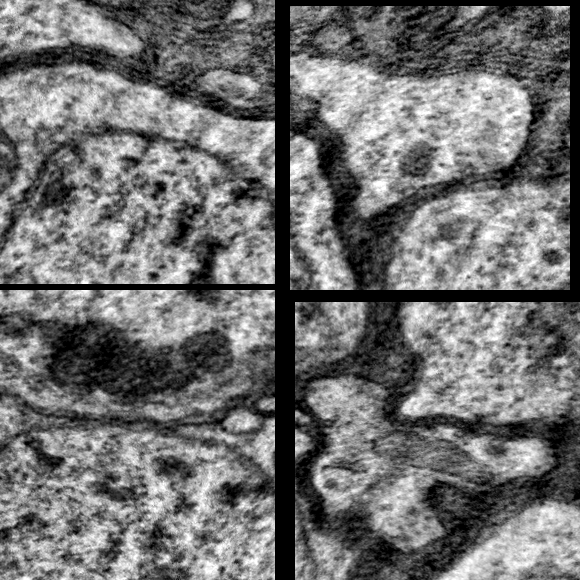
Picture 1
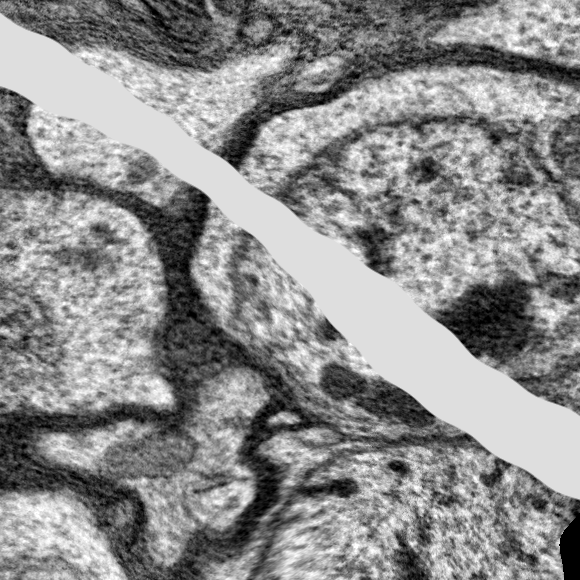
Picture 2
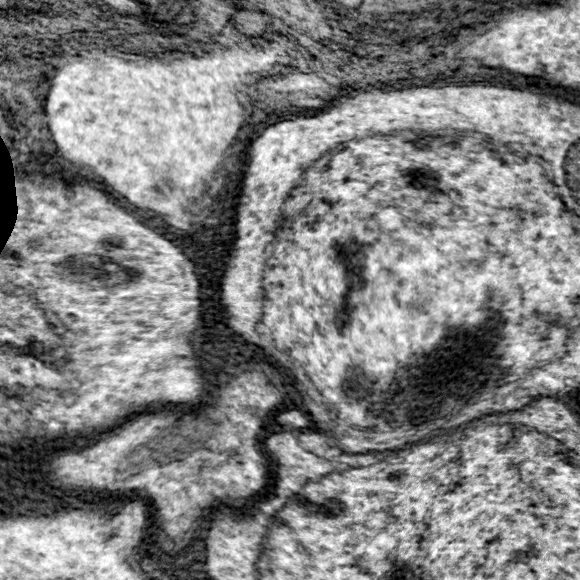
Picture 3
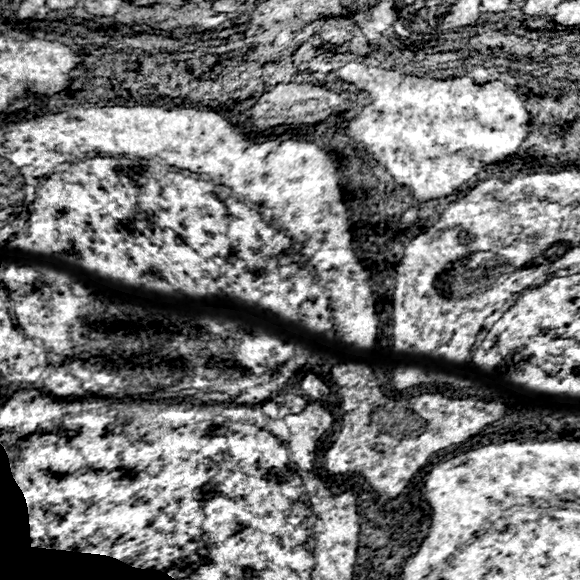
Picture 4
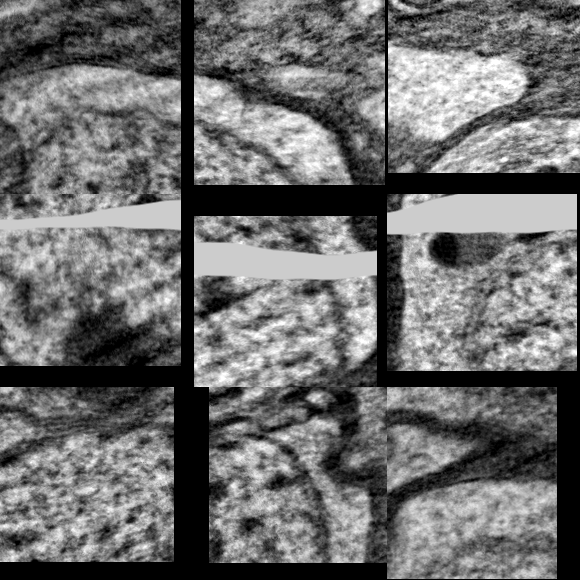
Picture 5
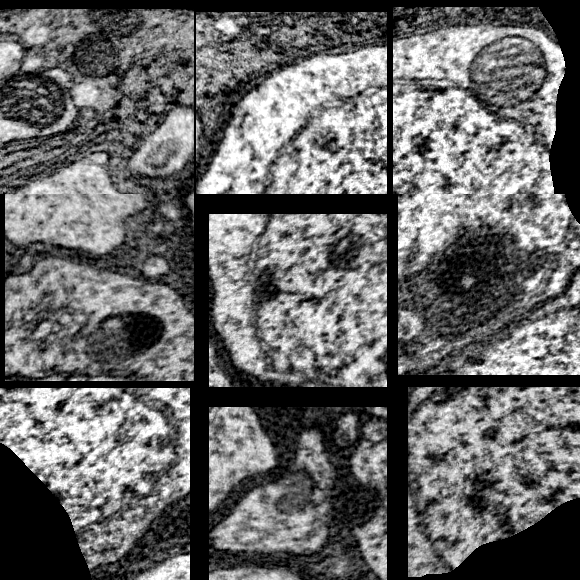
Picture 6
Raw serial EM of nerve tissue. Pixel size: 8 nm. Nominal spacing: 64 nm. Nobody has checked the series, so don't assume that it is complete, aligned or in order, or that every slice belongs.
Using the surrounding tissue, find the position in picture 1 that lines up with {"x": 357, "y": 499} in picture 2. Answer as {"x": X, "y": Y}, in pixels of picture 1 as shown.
{"x": 223, "y": 511}

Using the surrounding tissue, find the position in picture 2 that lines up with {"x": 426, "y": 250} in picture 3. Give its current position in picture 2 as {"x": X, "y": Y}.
{"x": 442, "y": 232}

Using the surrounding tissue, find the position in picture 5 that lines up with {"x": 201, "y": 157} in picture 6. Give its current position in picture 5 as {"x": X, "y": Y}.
{"x": 292, "y": 100}

